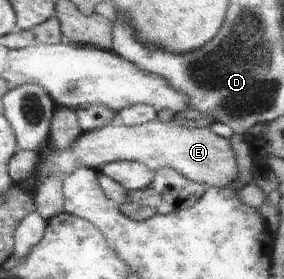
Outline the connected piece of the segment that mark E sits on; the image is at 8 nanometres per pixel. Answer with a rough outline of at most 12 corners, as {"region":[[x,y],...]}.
{"region":[[153,119],[48,144],[37,176],[119,160],[171,168],[197,184],[233,186],[229,139]]}

